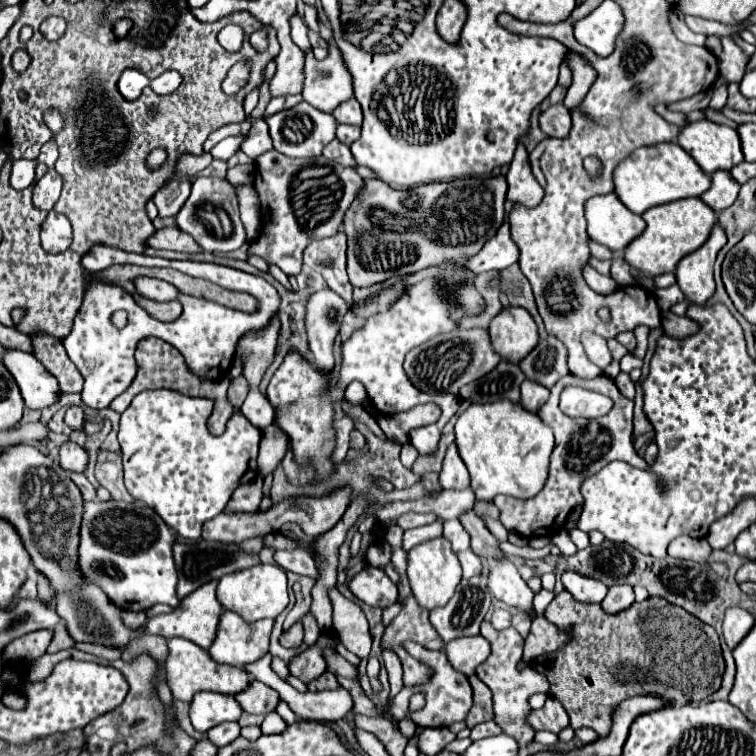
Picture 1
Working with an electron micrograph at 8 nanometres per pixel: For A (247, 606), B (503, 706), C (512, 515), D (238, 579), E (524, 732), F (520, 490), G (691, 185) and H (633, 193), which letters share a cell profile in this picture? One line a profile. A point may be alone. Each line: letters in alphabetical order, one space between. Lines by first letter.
A D
B E
C
F
G H

